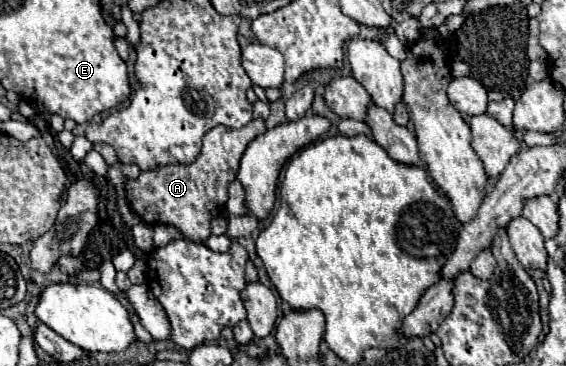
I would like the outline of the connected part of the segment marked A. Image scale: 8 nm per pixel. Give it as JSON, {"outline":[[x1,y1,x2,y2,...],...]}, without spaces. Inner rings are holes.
{"outline":[[252,119,240,129,214,127,202,137,202,153,190,165,170,165,156,171,142,171,136,181,126,183,126,193,132,209,148,225,172,225,186,239,206,243,210,235,210,221,224,213,228,199,228,185,238,175,238,165,244,149,252,139,266,131,264,119]]}

